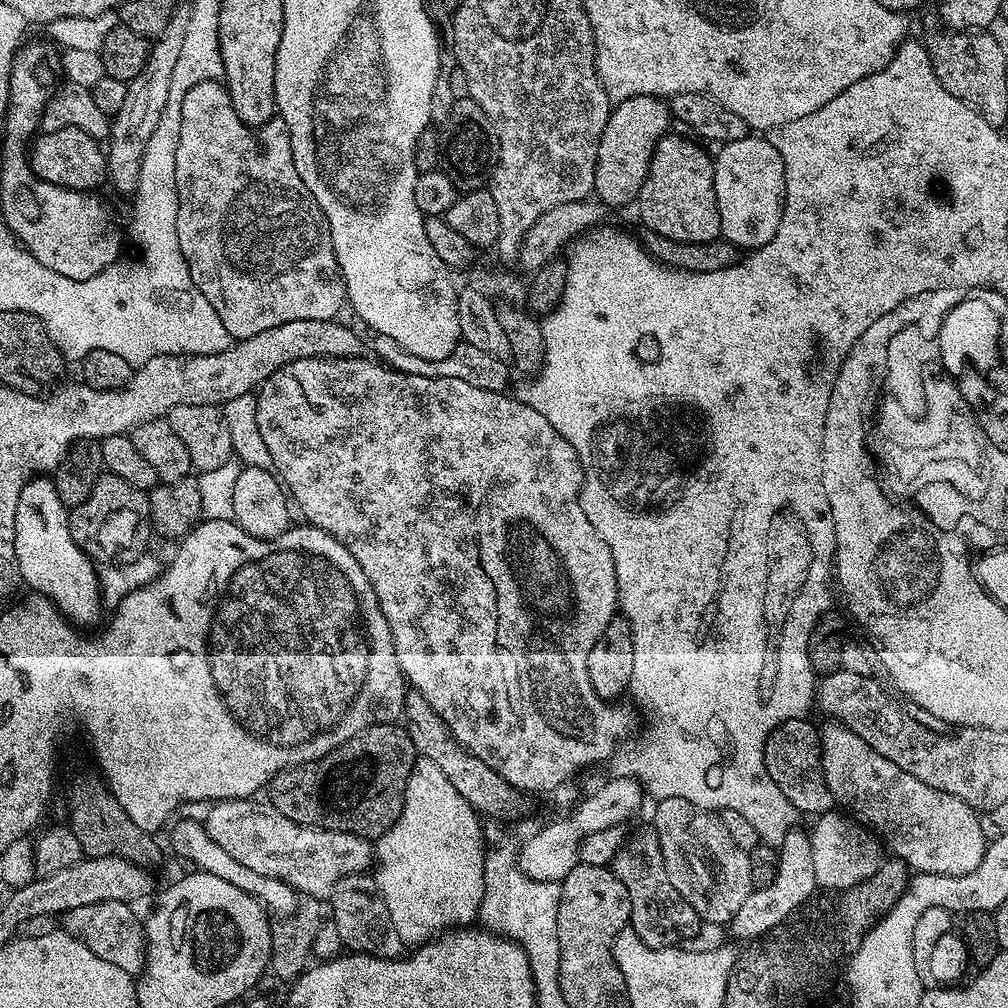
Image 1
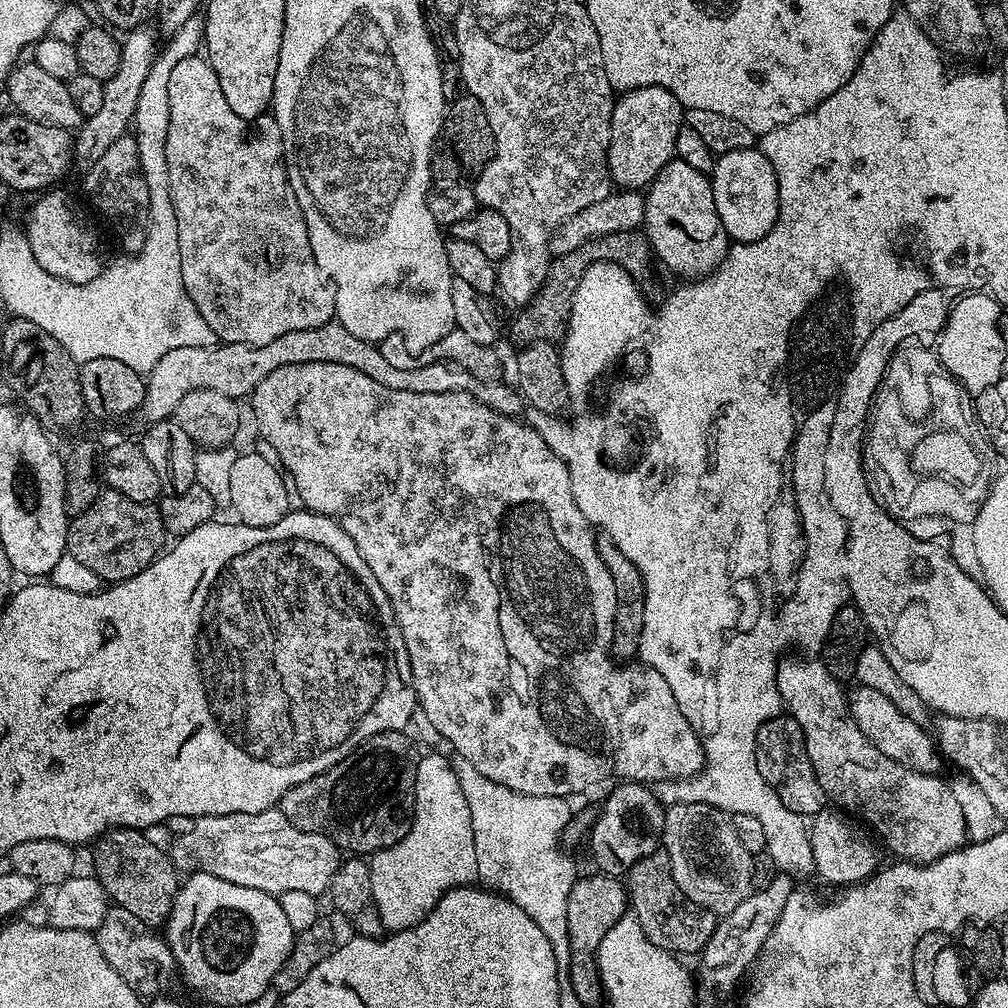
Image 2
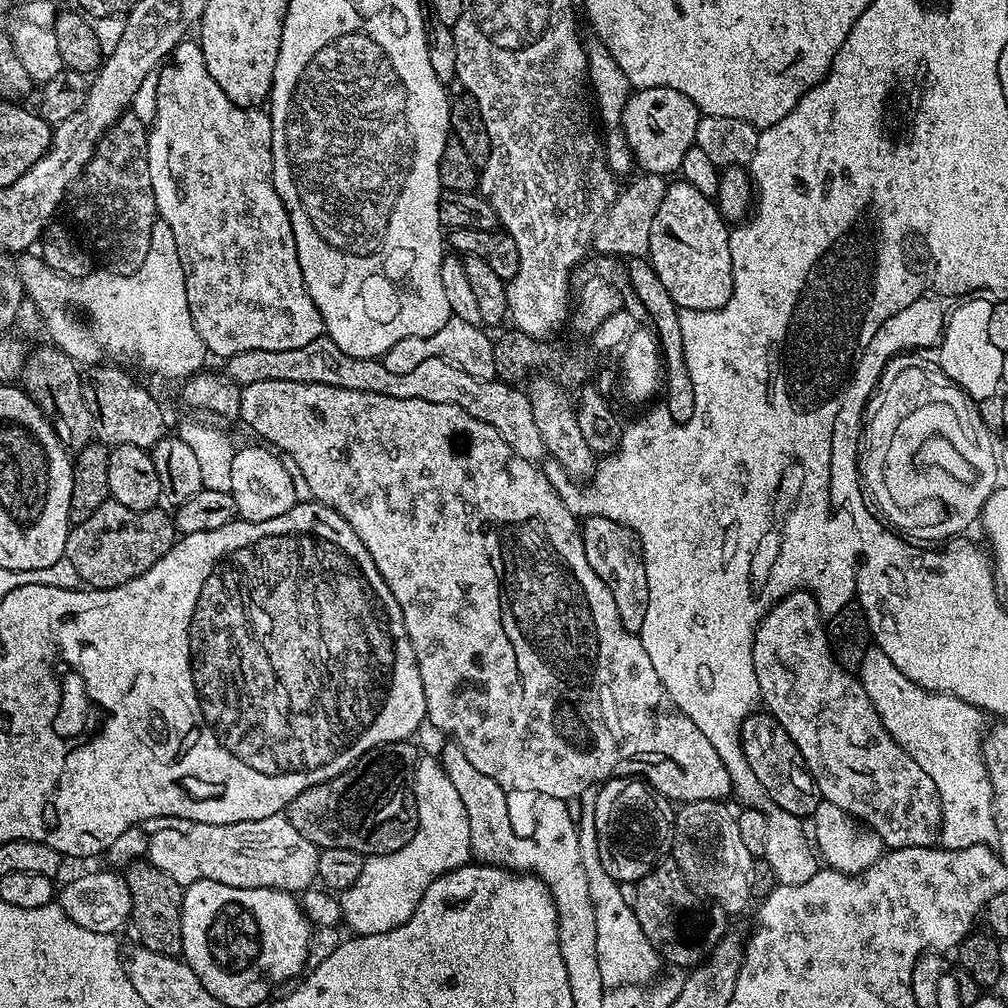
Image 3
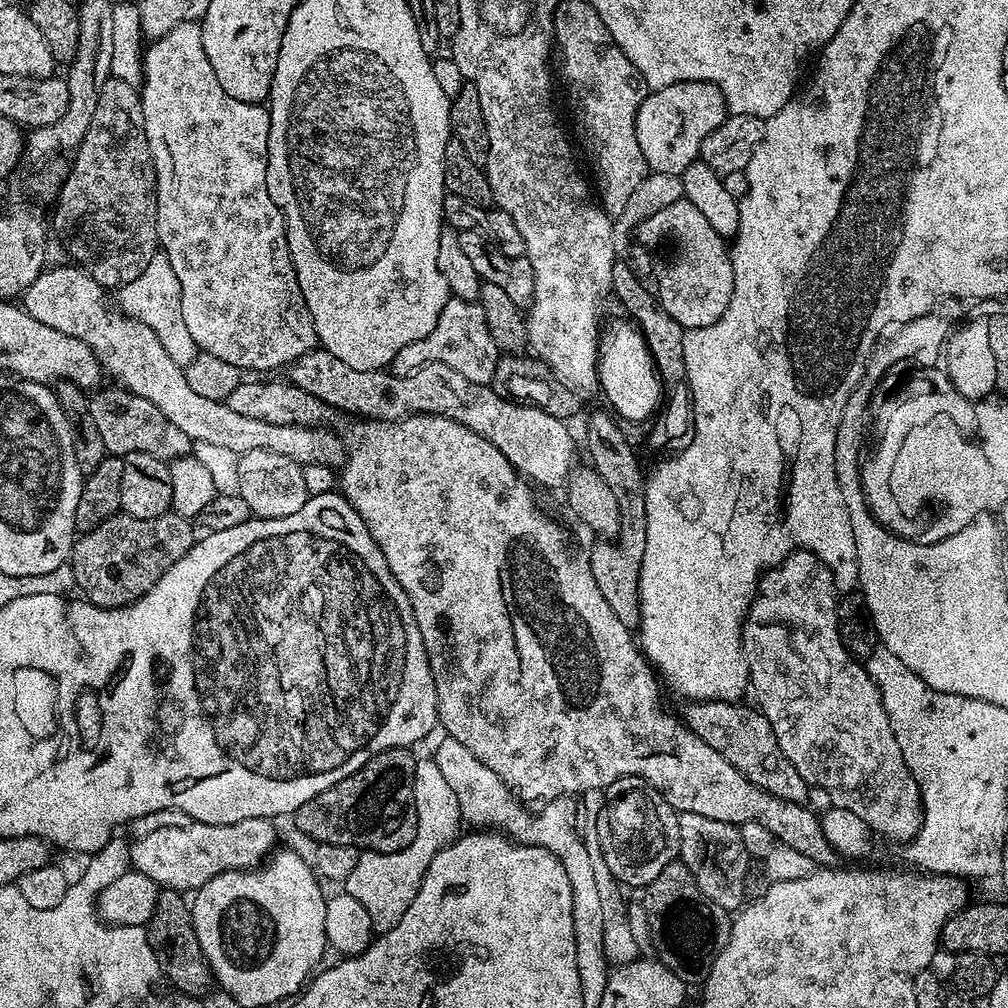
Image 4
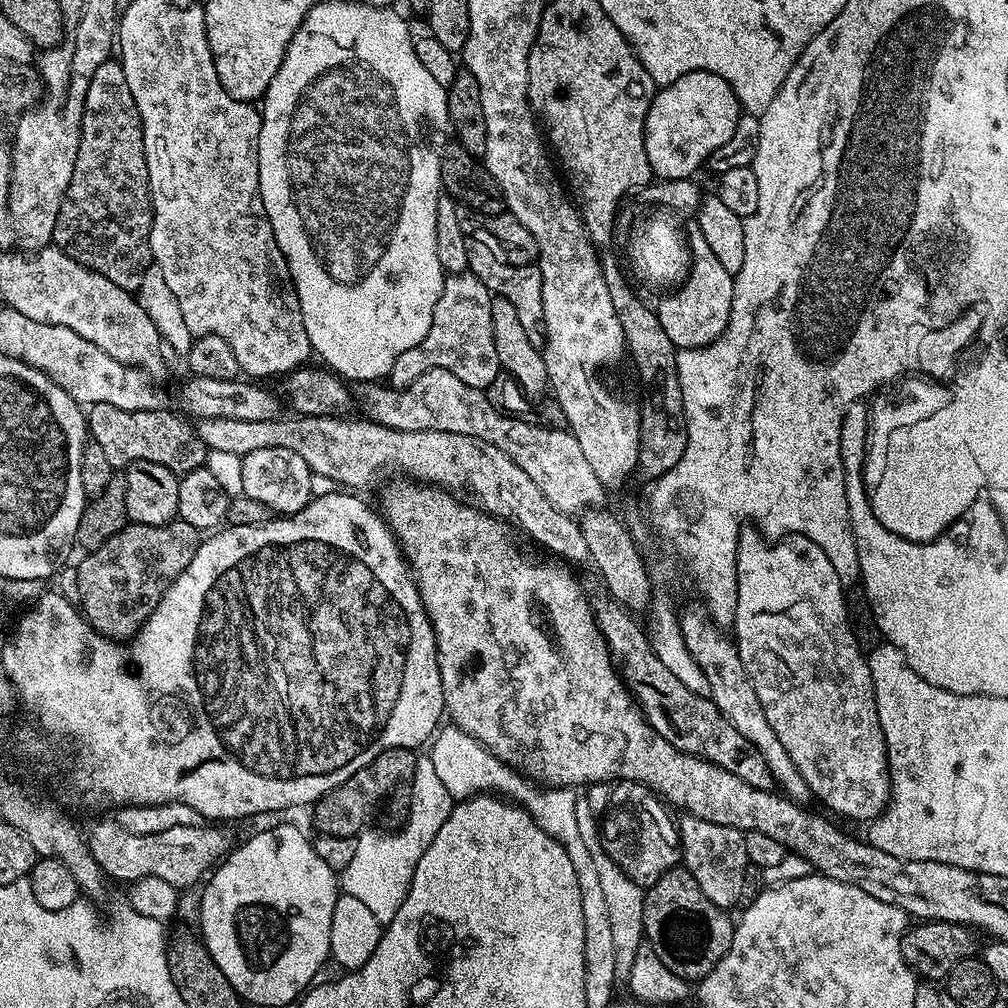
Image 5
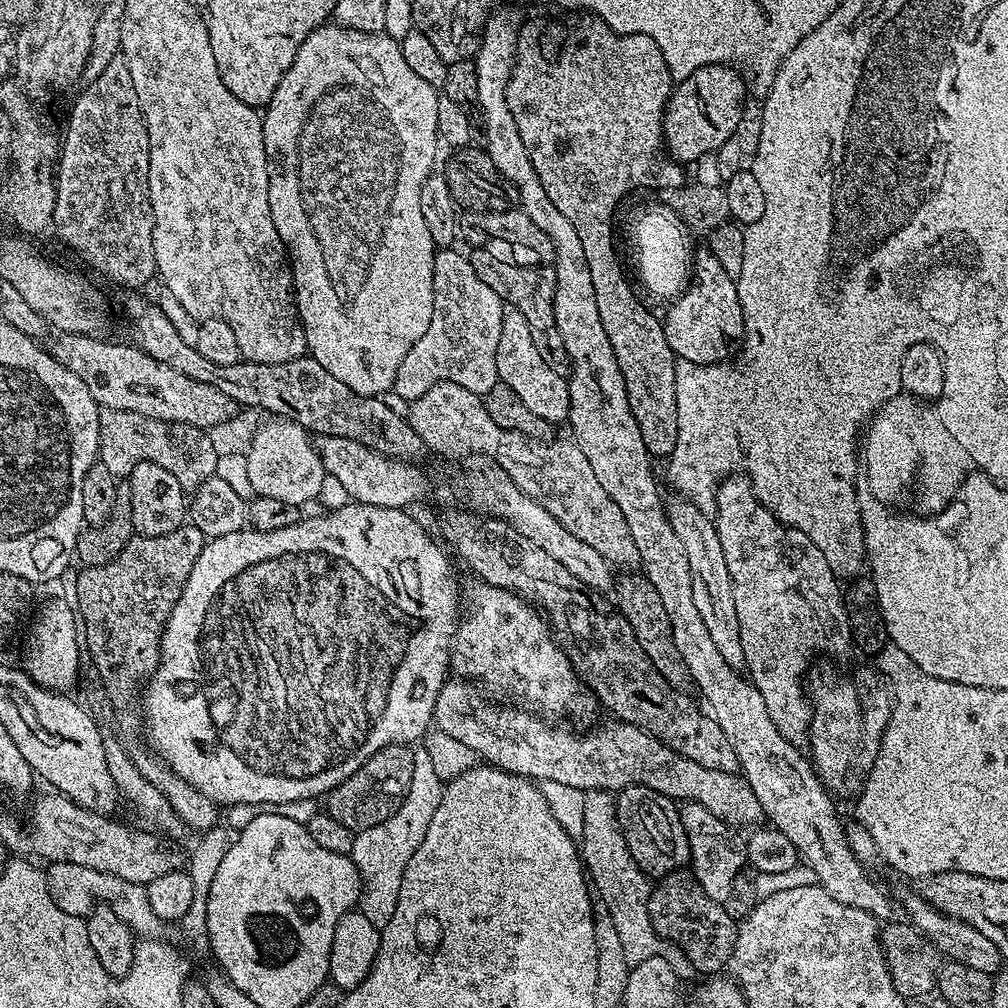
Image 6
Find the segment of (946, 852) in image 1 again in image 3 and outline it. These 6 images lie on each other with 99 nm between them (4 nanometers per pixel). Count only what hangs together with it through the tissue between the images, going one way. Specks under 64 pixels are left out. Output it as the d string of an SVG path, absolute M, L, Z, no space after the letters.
M791 592L762 617L754 634L752 657L763 707L790 734L821 797L834 806L842 806L851 816L873 828L889 849L935 845L942 822L938 790L930 774L884 729L859 679L832 656L826 620L811 592Z

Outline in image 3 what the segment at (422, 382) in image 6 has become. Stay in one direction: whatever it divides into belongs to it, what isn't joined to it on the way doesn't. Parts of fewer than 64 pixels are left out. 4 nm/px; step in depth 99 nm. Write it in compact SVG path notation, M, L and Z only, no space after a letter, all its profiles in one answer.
M453 316L438 330L429 336L415 336L409 340L399 340L390 346L390 350L385 352L382 357L382 363L386 370L393 374L406 374L418 366L418 362L426 362L426 358L441 356L444 360L451 360L453 364L459 364L470 374L479 380L495 380L496 371L494 370L494 350L492 349L493 337L487 336L483 332L485 329L480 324L471 324L462 318Z

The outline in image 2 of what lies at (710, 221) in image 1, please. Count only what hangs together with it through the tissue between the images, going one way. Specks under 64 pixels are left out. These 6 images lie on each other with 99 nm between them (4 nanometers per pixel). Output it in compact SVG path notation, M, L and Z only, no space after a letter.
M679 171L659 172L648 185L644 197L642 231L647 236L648 243L652 245L657 261L661 260L670 271L677 272L680 276L688 276L684 278L703 278L712 275L720 267L728 253L730 241L722 226L722 218L718 218L718 206L714 206L714 190L709 173Z

